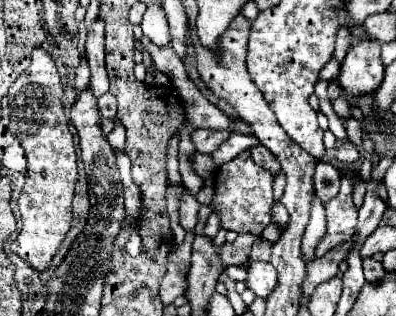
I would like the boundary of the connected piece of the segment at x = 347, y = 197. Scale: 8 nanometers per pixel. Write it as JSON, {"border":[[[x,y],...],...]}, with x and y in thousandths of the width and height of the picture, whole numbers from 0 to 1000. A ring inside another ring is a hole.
{"border":[[[891,541],[891,554],[861,560],[861,598],[851,623],[841,623],[831,642],[821,642],[821,687],[826,687],[826,731],[811,769],[795,788],[801,813],[816,813],[836,794],[836,782],[886,756],[896,744],[902,712],[902,661],[891,649],[891,592],[917,573],[907,541]]]}

